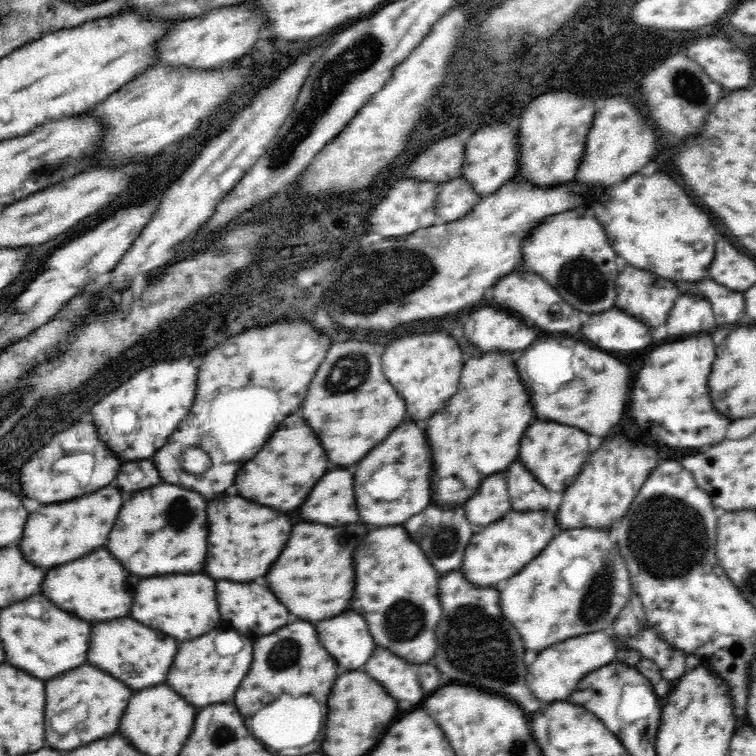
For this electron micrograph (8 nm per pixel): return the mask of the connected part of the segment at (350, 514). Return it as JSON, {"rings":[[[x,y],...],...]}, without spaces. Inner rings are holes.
{"rings":[[[336,470],[324,474],[300,506],[300,522],[326,524],[330,528],[358,522],[352,494],[352,474]]]}

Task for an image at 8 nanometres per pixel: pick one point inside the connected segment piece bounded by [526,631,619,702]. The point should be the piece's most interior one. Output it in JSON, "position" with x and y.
{"position":[555,674]}

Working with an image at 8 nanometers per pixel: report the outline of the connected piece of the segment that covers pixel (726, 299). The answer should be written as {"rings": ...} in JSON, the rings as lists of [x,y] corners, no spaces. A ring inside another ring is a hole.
{"rings":[[[714,280],[702,282],[674,282],[679,296],[703,298],[710,303],[718,324],[730,324],[740,320],[744,312],[742,292],[732,292],[729,288],[716,284]]]}

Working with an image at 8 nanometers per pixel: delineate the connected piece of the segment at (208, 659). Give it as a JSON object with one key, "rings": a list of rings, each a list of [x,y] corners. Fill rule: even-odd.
{"rings":[[[212,630],[200,638],[180,644],[174,664],[166,676],[166,686],[174,688],[174,692],[178,692],[188,704],[196,708],[222,704],[226,700],[232,700],[236,688],[240,686],[242,678],[250,668],[248,664],[252,664],[252,642],[246,636],[238,636],[234,630],[230,632]]]}

